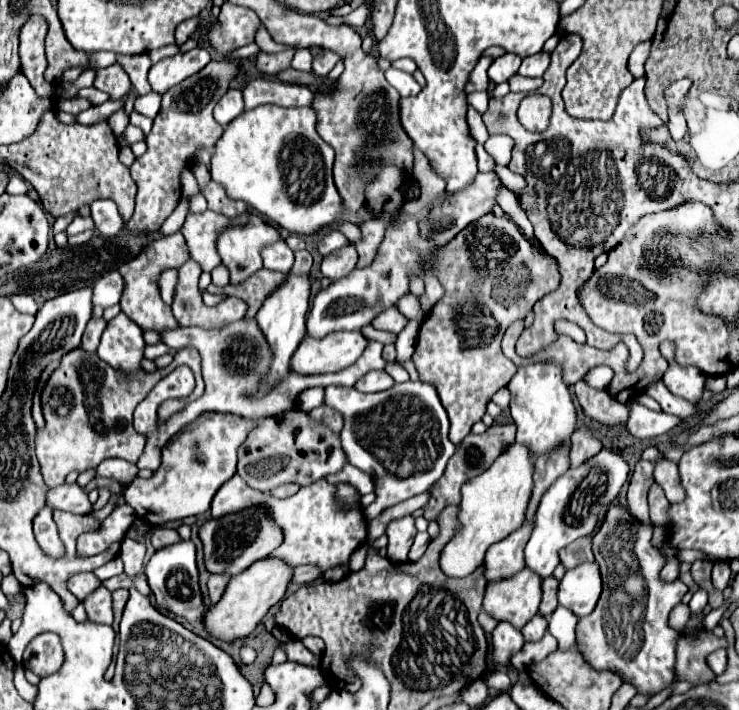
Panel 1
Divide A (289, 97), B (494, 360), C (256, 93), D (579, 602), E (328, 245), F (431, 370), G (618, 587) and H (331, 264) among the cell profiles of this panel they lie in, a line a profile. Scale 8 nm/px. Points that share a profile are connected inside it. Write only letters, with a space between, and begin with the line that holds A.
A C
B F
D
E
G
H

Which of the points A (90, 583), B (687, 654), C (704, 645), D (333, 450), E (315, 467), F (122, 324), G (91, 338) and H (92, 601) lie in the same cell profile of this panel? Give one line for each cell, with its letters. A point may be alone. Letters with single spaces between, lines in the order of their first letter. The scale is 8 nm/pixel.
A
B C
D E
F
G
H

